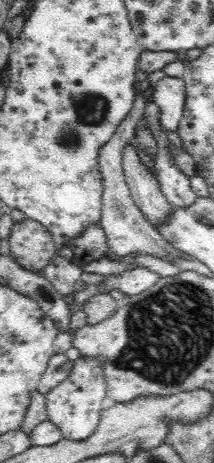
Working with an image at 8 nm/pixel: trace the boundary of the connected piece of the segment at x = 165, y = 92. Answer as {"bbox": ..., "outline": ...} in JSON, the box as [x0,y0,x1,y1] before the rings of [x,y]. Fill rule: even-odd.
{"bbox":[148,78,185,132],"outline":[[[180,78],[160,79],[152,92],[148,102],[154,102],[160,106],[160,128],[169,130],[170,132],[177,130],[177,124],[180,122],[181,115],[184,110],[185,101],[185,84]]]}

